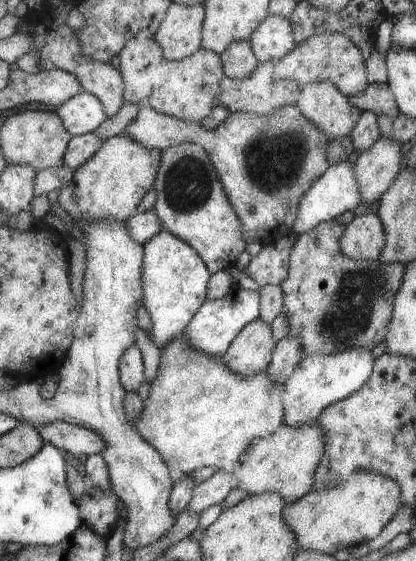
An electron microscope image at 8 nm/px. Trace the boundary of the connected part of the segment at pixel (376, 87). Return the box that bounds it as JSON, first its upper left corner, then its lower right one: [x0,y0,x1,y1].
[349,82,400,117]

